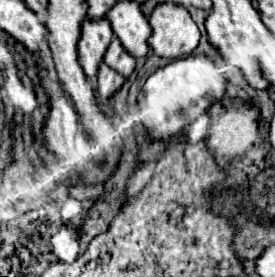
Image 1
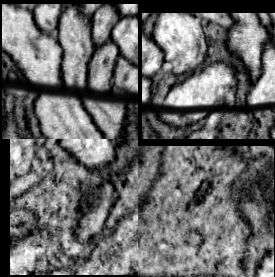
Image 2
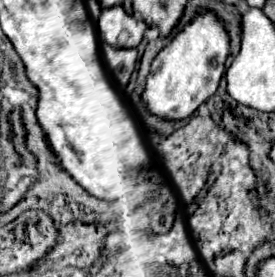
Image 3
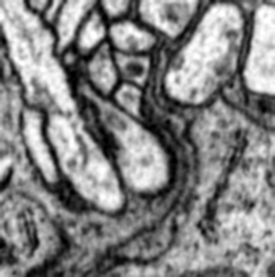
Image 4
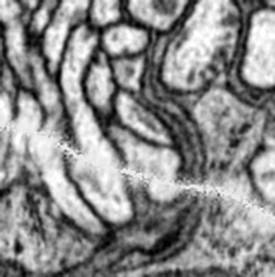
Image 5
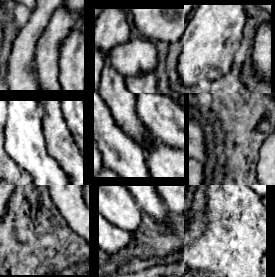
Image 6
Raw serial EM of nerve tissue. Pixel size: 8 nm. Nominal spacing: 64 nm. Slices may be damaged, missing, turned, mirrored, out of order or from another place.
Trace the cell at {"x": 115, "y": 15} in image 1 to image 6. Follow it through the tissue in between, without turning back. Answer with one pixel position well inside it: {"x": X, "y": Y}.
{"x": 139, "y": 56}

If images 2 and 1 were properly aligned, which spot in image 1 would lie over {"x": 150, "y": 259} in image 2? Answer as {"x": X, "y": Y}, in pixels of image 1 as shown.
{"x": 156, "y": 258}

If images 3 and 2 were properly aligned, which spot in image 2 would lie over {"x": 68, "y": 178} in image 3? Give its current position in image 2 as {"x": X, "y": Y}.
{"x": 63, "y": 158}

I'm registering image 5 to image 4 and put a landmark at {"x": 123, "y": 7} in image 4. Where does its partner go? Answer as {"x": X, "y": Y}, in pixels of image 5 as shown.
{"x": 118, "y": 4}

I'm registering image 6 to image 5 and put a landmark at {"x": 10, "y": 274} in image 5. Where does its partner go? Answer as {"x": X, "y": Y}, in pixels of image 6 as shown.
{"x": 0, "y": 268}

